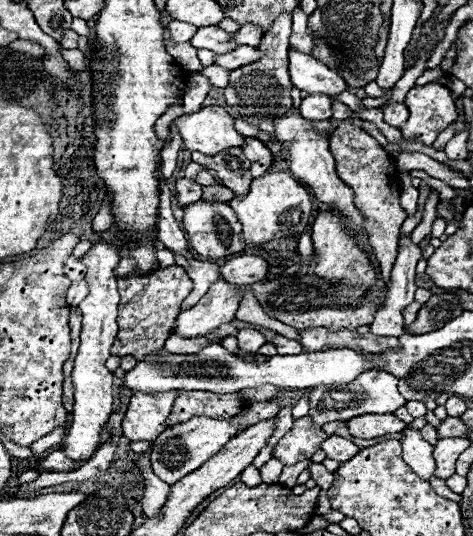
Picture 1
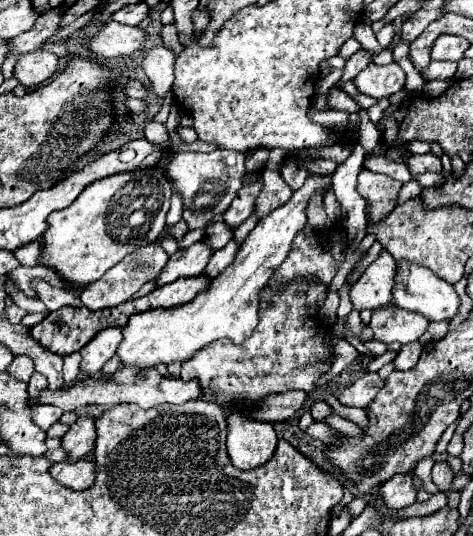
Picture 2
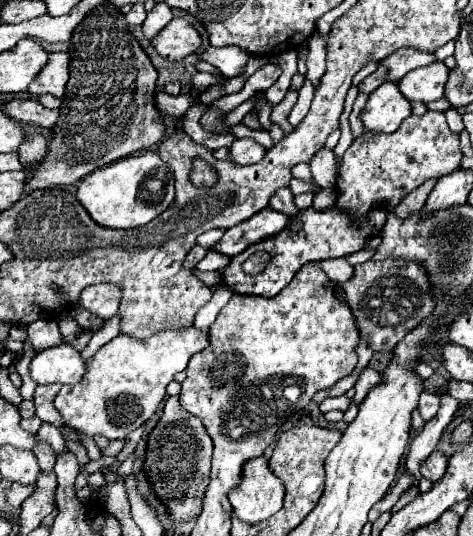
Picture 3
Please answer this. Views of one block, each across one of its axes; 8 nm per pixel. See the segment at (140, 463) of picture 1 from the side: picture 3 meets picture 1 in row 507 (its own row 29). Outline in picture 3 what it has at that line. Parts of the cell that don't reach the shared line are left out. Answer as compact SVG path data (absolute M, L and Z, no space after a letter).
M158 2L155 7L147 13L146 22L142 24L142 32L148 40L158 36L162 28L172 20L172 10L165 2Z

